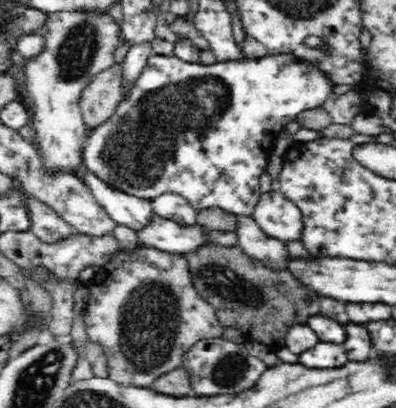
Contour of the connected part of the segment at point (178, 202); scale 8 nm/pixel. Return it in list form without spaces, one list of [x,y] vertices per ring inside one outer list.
[[[177,194],[159,195],[151,199],[154,213],[159,217],[167,218],[181,226],[197,224],[197,210],[189,204],[188,200]]]

